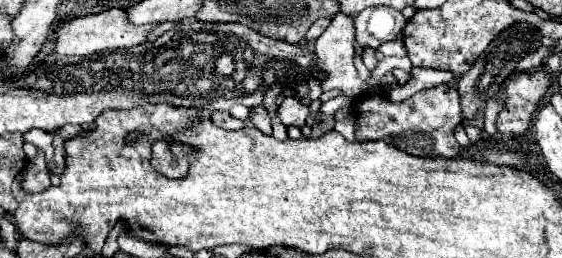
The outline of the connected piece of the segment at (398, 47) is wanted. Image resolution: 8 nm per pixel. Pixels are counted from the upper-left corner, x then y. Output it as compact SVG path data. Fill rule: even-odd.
M386 41L386 43L382 43L380 51L382 51L384 55L396 55L396 57L406 57L406 49L404 49L404 43L400 43L400 41Z

